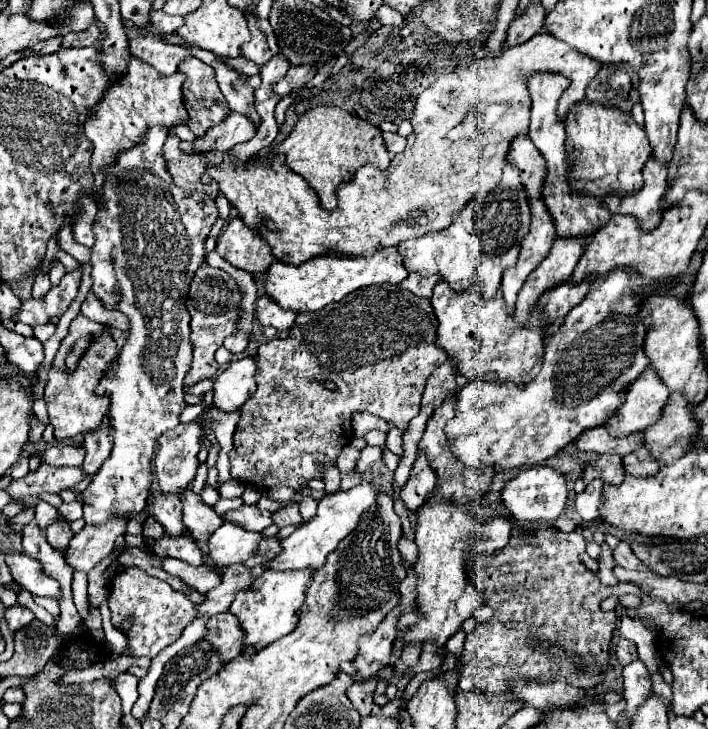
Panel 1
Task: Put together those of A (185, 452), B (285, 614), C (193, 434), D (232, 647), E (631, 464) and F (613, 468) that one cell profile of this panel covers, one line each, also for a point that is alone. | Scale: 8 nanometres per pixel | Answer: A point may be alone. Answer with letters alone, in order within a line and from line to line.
A C
B
D
E
F

